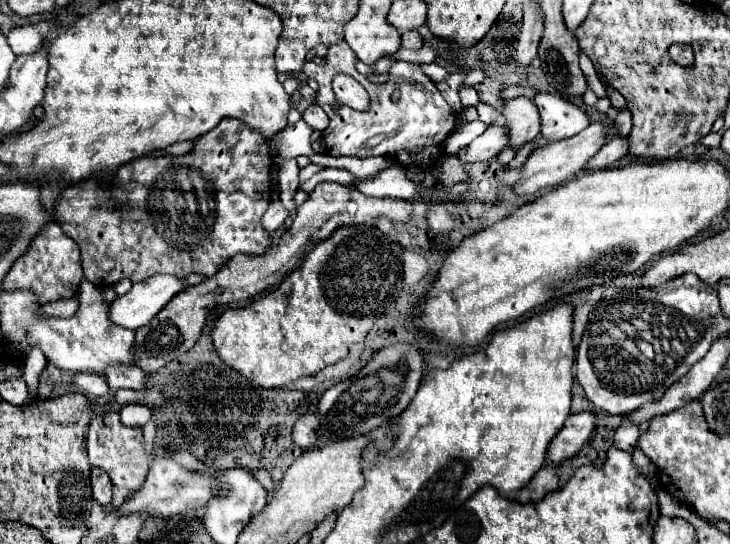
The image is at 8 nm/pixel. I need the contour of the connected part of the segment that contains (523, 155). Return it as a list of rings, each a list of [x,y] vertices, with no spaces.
[[[529,143],[529,145],[523,145],[517,153],[515,153],[515,157],[513,157],[513,161],[507,165],[507,169],[519,169],[523,163],[525,163],[525,159],[529,157],[529,153],[535,149],[535,145],[533,143]]]

